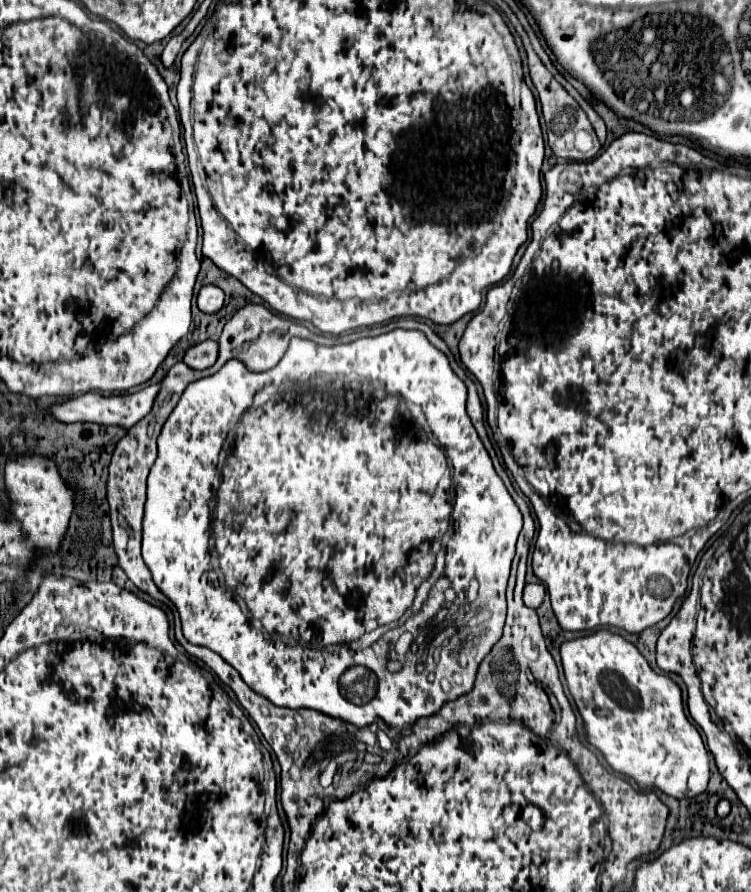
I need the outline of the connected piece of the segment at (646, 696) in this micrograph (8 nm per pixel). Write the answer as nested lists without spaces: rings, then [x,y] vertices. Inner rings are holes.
[[[598,630],[590,636],[564,642],[560,654],[568,690],[578,706],[580,716],[584,718],[588,742],[604,754],[606,762],[616,772],[634,778],[640,788],[660,788],[678,800],[694,798],[706,790],[710,778],[710,754],[698,730],[684,714],[682,692],[674,680],[656,674],[634,644],[608,630]]]

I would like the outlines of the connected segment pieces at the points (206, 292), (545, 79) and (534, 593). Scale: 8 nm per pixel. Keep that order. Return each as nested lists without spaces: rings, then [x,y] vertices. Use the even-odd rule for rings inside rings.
[[[202,286],[202,290],[198,292],[198,298],[196,298],[196,304],[202,312],[206,314],[214,314],[222,308],[224,304],[224,292],[218,288],[218,286]]]
[[[508,10],[508,12],[504,12],[504,14],[508,16],[510,24],[512,24],[514,30],[518,32],[518,36],[522,38],[522,44],[524,44],[524,50],[526,50],[526,56],[528,56],[528,72],[530,72],[532,84],[534,84],[536,90],[538,90],[538,98],[540,98],[540,104],[542,104],[542,114],[544,114],[544,122],[546,122],[546,130],[548,130],[548,144],[550,144],[552,152],[554,152],[556,156],[560,156],[560,158],[566,158],[566,160],[590,160],[590,158],[594,158],[594,156],[598,154],[598,150],[600,150],[600,142],[598,142],[598,138],[594,136],[594,128],[592,128],[592,124],[588,122],[584,110],[582,110],[582,108],[578,106],[578,102],[554,80],[554,76],[552,76],[552,74],[546,70],[546,66],[540,62],[540,58],[536,56],[536,52],[534,52],[532,46],[530,46],[528,34],[524,32],[524,28],[522,28],[522,24],[518,22],[518,18],[514,16],[514,12]],[[578,130],[586,130],[586,132],[594,138],[594,146],[592,146],[592,150],[588,150],[586,154],[584,154],[584,152],[578,152],[576,146],[574,146],[574,136],[576,136]]]
[[[542,582],[526,584],[524,588],[524,604],[528,608],[538,608],[542,604],[547,591]]]

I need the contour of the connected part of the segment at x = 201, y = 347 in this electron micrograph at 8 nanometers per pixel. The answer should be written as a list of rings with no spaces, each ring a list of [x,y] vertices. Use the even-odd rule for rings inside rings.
[[[214,340],[200,342],[192,348],[188,348],[188,352],[184,354],[184,362],[194,370],[210,368],[216,362],[216,358],[218,358],[218,342],[214,342]]]

